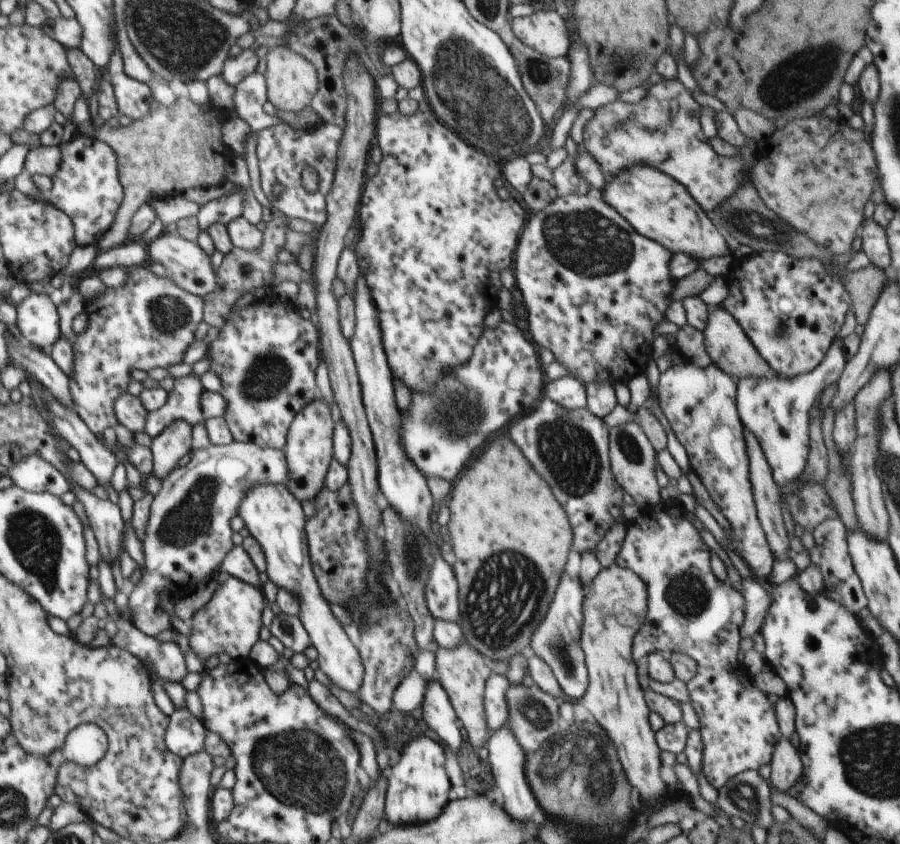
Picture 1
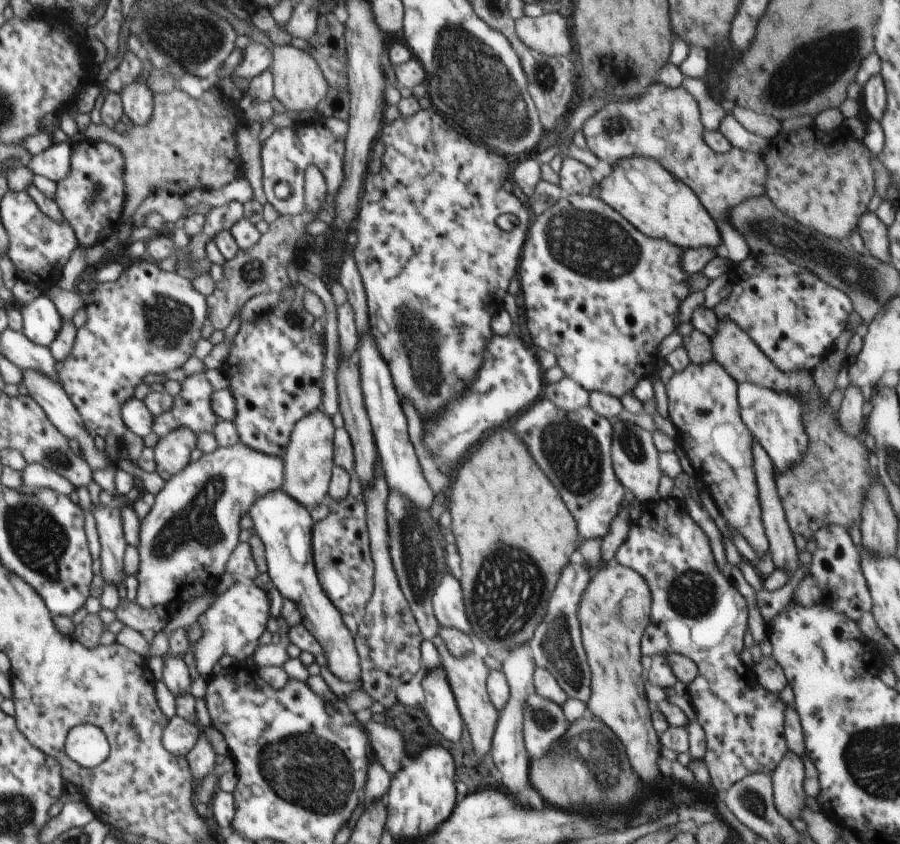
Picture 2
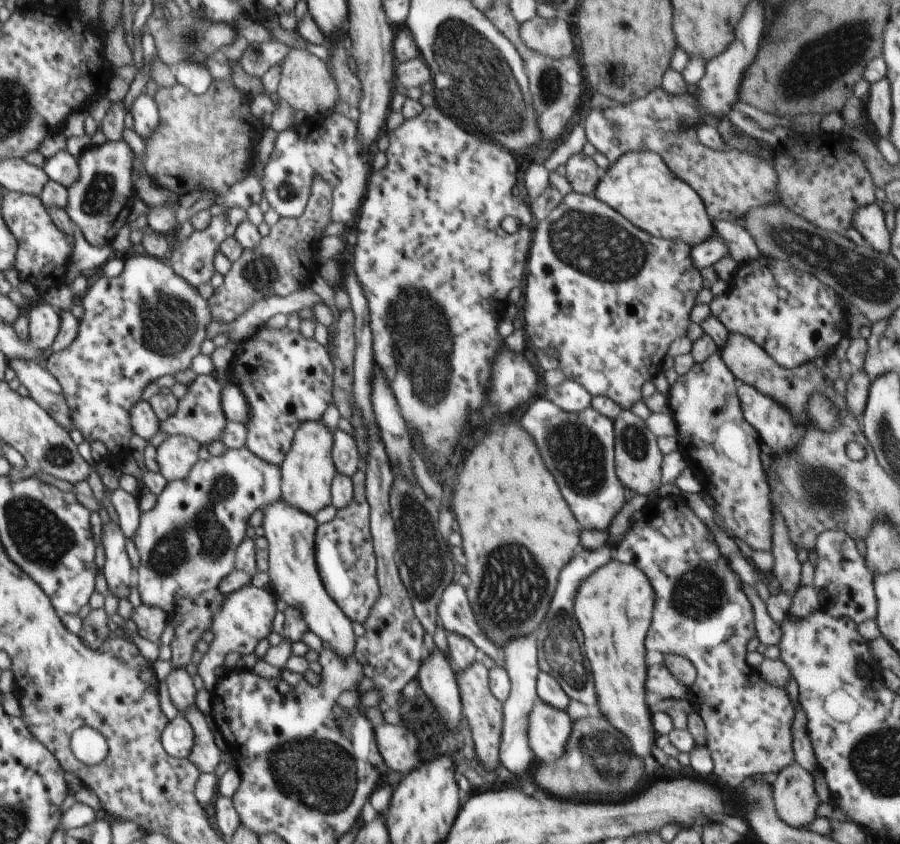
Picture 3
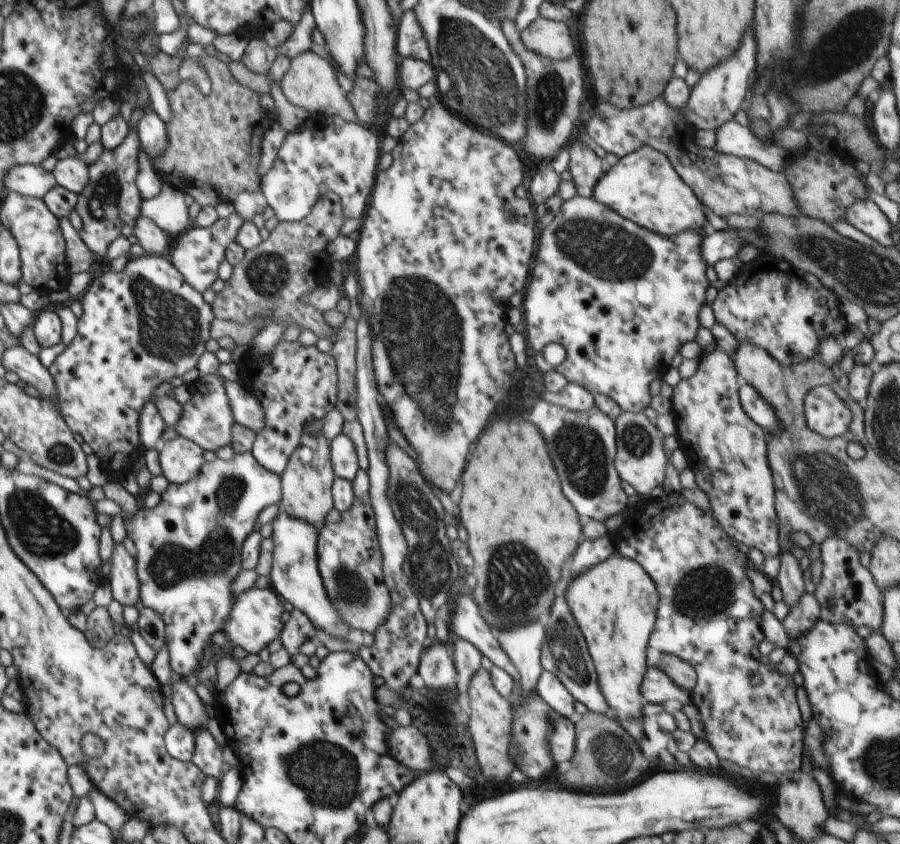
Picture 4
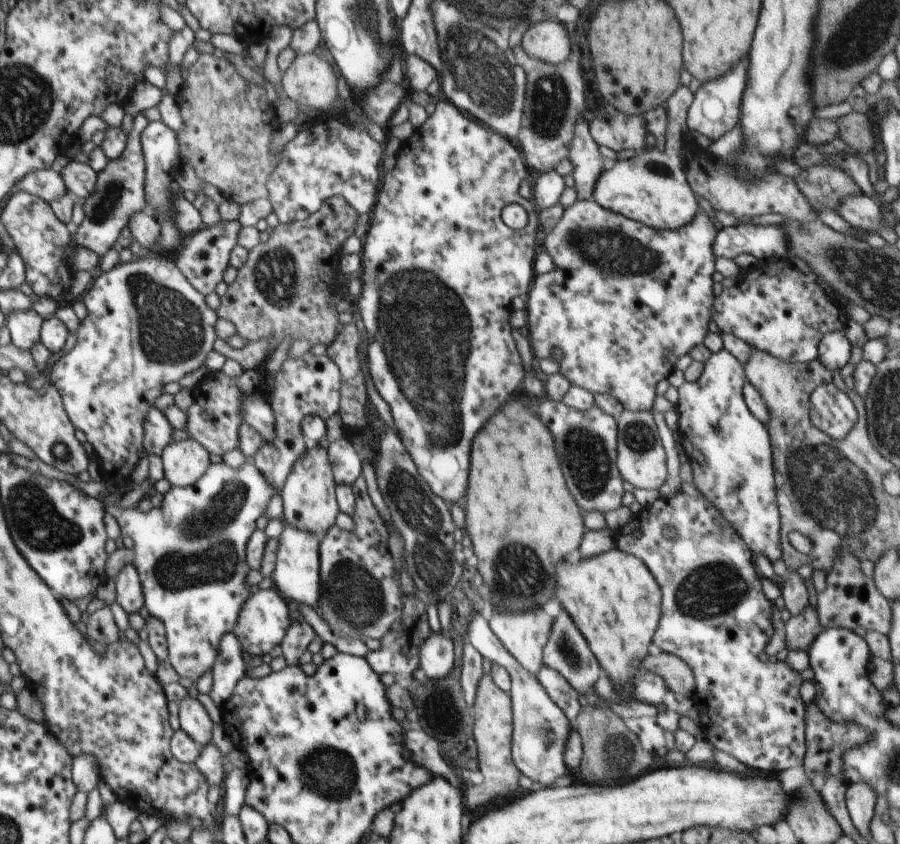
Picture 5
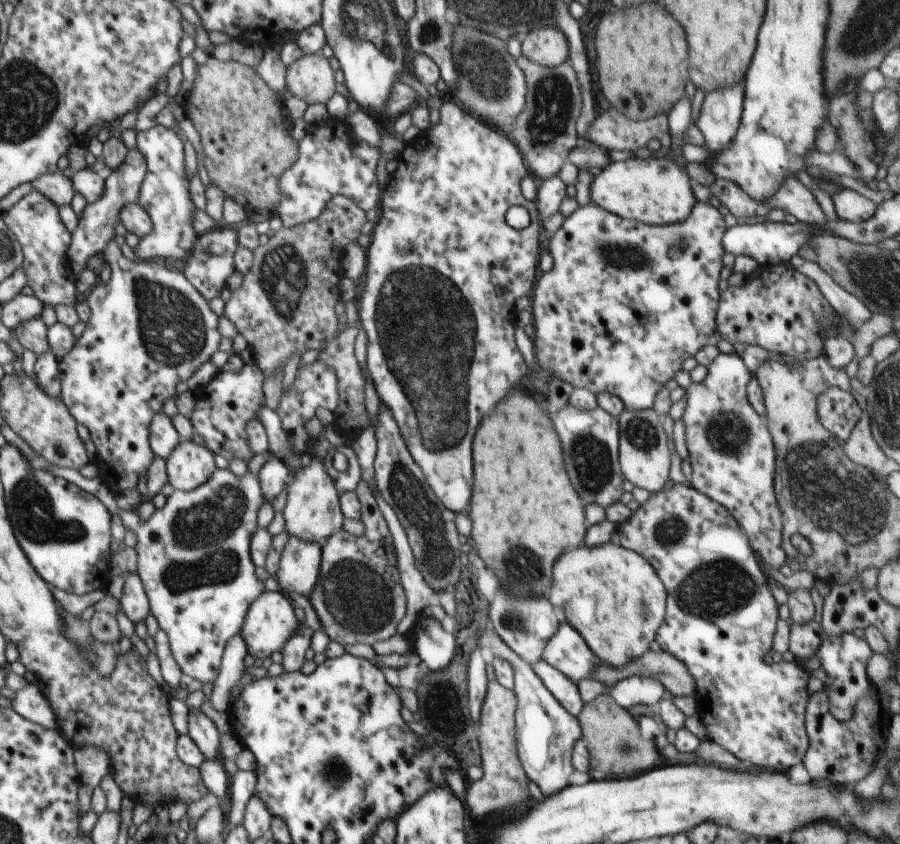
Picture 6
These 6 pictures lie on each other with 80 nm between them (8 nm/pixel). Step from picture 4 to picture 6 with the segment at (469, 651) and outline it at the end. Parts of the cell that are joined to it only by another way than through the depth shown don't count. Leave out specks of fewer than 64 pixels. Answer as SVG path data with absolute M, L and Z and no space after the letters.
M478 649L476 652L472 652L469 658L467 677L468 706L472 714L472 719L478 726L480 724L482 702L484 702L486 690L488 690L487 664L484 662L481 652Z

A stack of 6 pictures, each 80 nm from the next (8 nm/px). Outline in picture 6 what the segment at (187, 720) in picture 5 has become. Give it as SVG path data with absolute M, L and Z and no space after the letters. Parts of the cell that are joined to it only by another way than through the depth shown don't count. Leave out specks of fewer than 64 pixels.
M188 708L188 736L198 746L205 758L223 759L220 751L220 732L214 722L200 712L201 708L194 710Z

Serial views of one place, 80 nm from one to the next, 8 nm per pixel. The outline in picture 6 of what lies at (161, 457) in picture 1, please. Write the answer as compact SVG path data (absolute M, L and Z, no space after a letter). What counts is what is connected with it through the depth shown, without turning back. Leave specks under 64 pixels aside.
M181 440L165 459L168 483L175 490L190 491L204 484L216 470L214 454L192 440Z

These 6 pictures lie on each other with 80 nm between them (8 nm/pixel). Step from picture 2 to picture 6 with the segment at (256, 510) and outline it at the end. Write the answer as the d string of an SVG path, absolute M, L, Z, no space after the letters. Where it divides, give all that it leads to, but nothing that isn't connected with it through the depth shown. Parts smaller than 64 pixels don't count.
M289 534L275 575L281 592L310 599L320 577L321 546Z

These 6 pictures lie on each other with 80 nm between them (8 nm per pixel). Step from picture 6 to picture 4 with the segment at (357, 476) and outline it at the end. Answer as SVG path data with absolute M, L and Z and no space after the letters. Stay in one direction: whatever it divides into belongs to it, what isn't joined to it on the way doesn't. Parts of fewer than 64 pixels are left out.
M341 433L329 445L335 476L352 482L360 470L354 443L352 443L349 437Z

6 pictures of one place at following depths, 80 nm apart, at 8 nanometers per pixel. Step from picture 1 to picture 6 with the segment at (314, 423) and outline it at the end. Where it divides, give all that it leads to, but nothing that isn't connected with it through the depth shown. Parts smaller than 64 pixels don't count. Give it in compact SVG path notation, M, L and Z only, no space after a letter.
M307 458L304 466L294 474L287 488L286 507L283 510L284 520L286 520L285 531L300 540L316 542L317 544L326 544L334 532L342 530L344 516L341 512L339 502L339 493L336 486L326 472L324 461L320 458Z

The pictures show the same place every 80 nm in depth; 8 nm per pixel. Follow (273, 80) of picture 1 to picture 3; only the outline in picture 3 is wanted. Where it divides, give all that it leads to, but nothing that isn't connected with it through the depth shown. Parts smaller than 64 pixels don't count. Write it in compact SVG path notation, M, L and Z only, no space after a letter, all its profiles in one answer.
M298 48L289 50L280 66L281 79L277 86L280 100L288 103L294 110L306 112L308 119L332 112L339 101L339 90L324 61L308 50Z

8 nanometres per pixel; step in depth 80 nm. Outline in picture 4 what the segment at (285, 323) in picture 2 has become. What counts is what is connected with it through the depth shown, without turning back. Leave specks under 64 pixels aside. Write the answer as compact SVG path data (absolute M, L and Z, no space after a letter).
M280 340L272 354L259 359L244 360L238 363L238 366L240 368L239 382L258 398L265 414L265 425L260 432L256 433L251 450L252 456L266 470L281 477L288 466L290 457L299 447L304 424L308 421L321 422L326 413L336 406L339 378L335 360L330 354L318 351L316 346L304 347L300 346L298 341L289 343Z

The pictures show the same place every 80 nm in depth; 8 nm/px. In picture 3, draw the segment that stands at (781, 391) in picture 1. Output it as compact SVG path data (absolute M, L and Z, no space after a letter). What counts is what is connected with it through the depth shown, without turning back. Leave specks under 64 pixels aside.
M746 383L738 385L737 395L744 418L758 431L772 456L796 448L805 426L796 423L788 409Z

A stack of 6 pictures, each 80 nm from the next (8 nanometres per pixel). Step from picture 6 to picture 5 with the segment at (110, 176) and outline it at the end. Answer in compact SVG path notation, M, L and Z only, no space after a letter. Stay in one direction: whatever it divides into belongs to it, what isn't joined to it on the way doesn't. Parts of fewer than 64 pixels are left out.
M144 113L133 118L133 128L127 138L122 156L108 161L106 168L97 173L94 192L83 202L85 218L77 226L74 242L77 246L93 250L99 257L103 257L112 248L122 228L127 225L135 212L146 211L145 158L141 147L141 134L148 123L148 118Z

